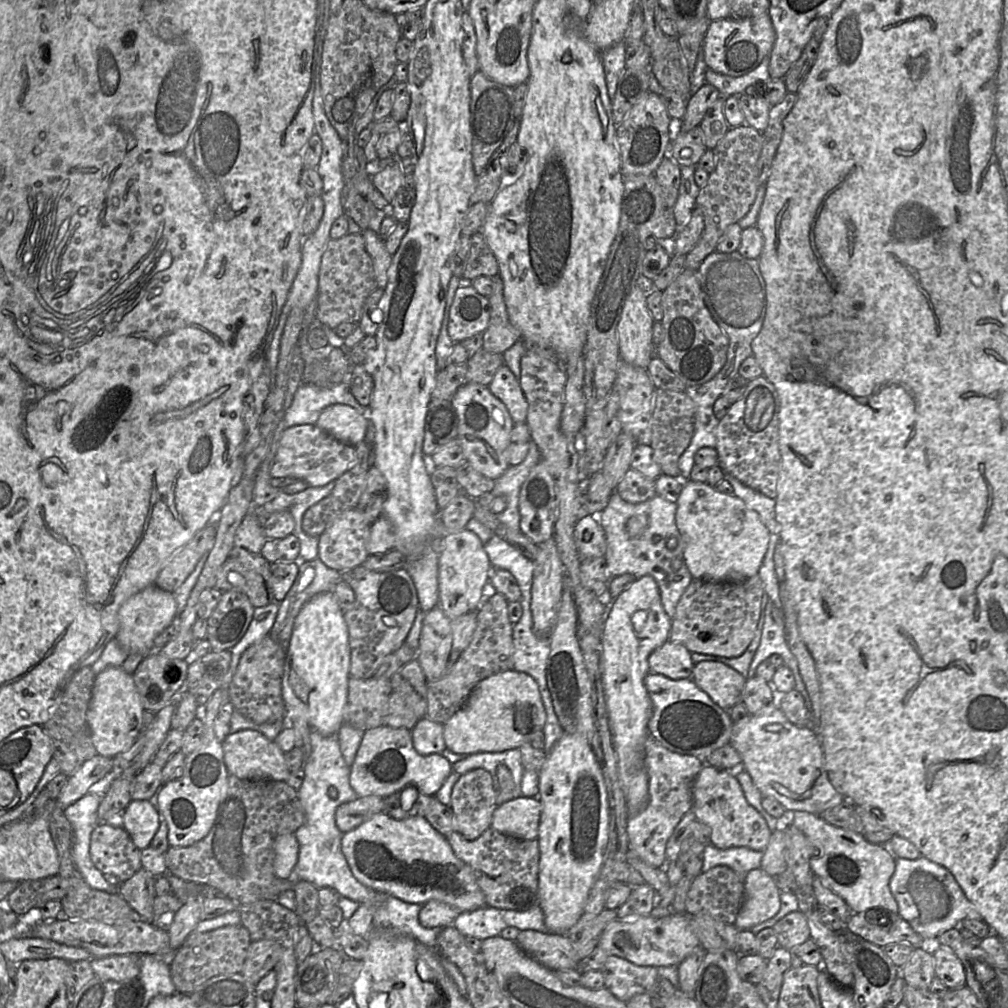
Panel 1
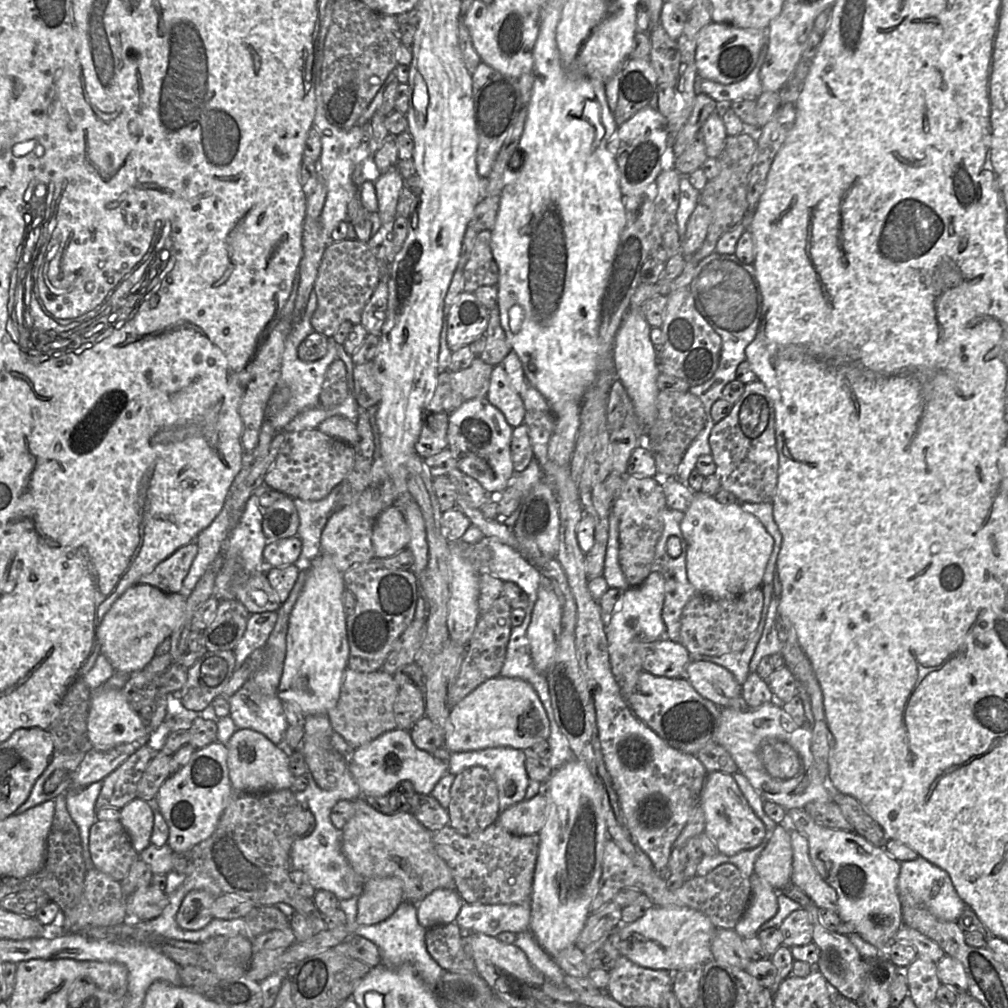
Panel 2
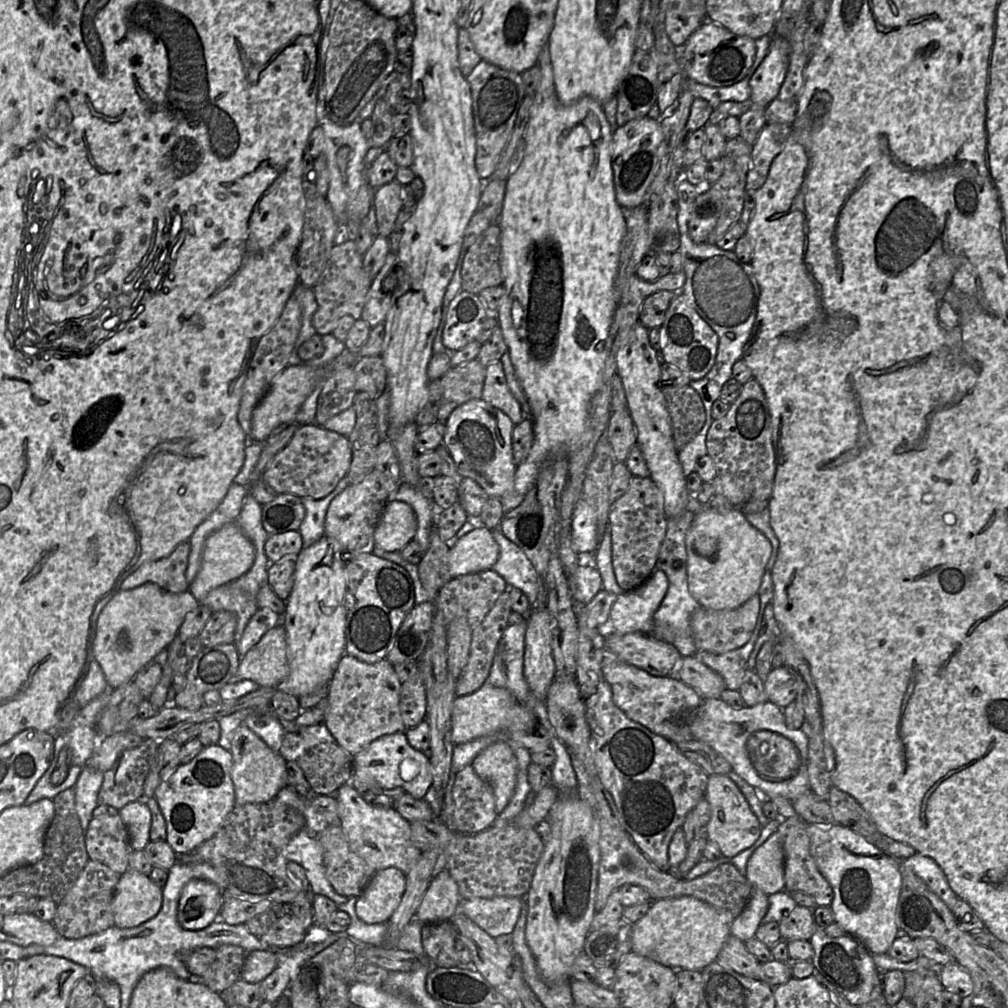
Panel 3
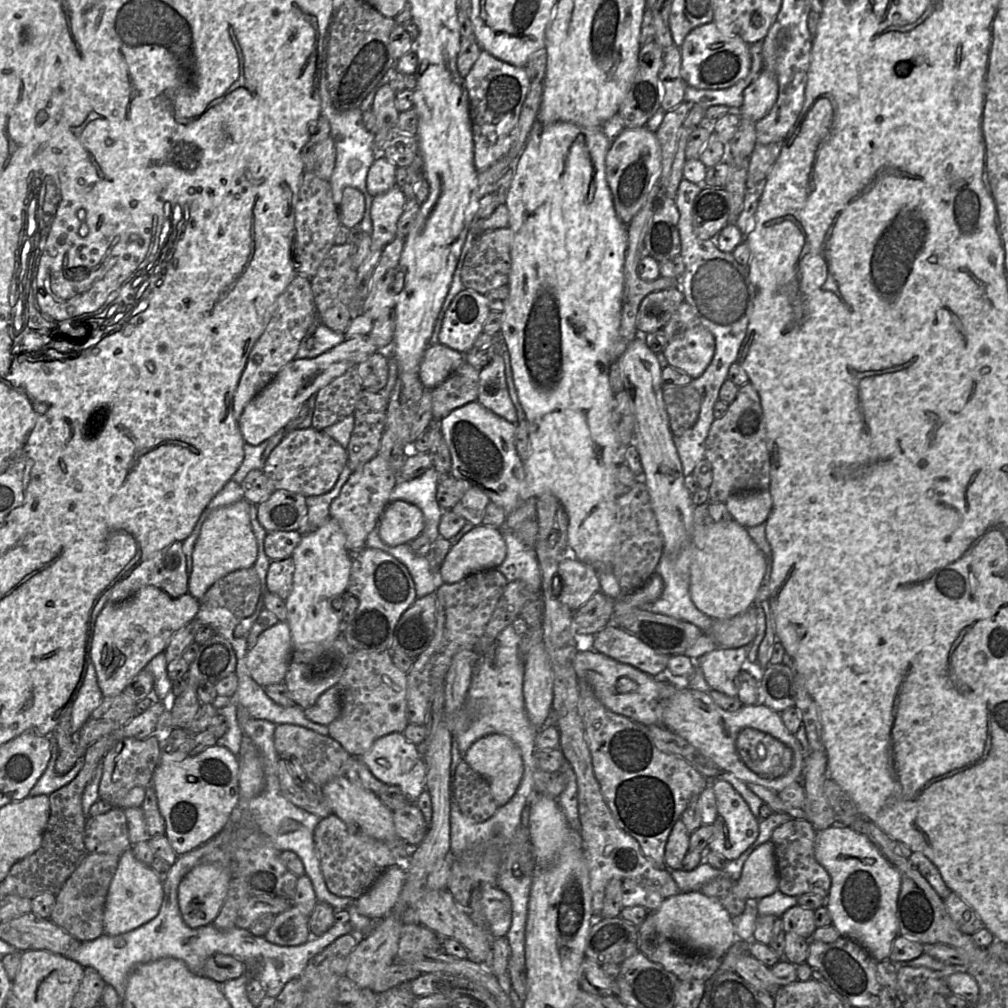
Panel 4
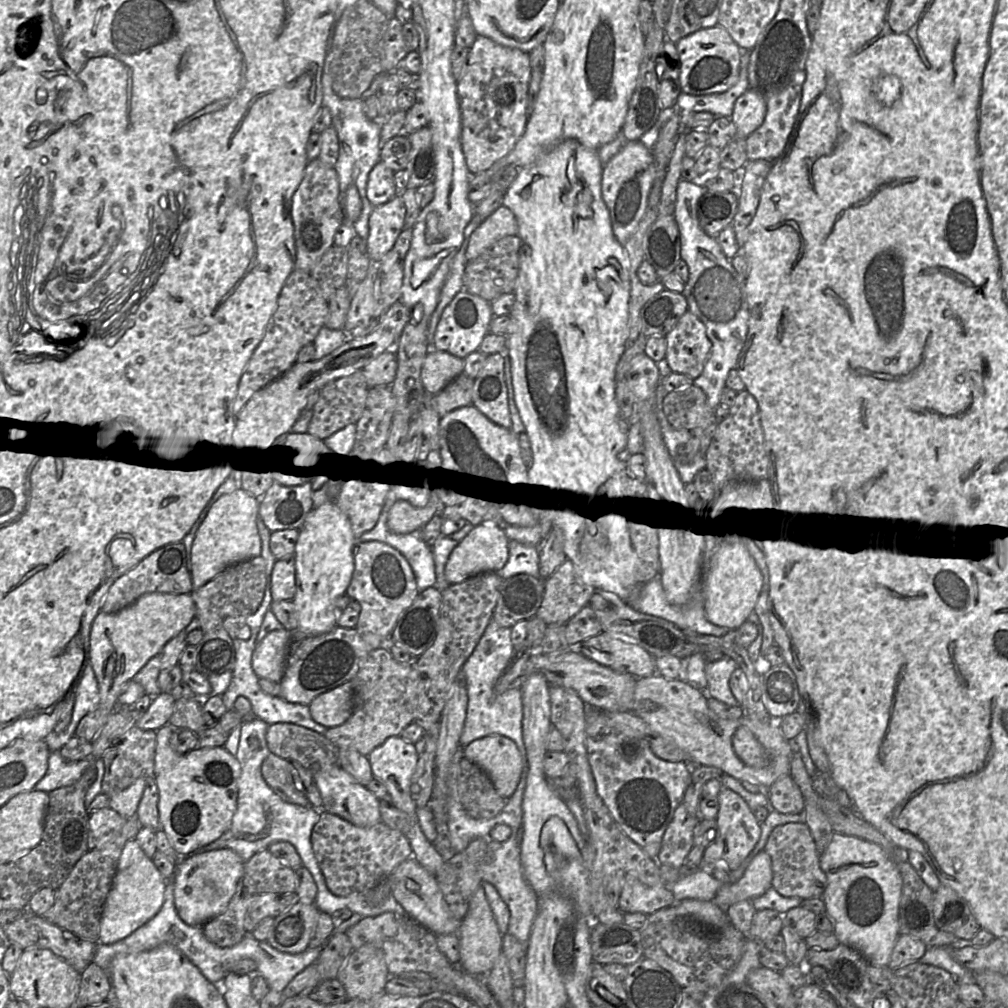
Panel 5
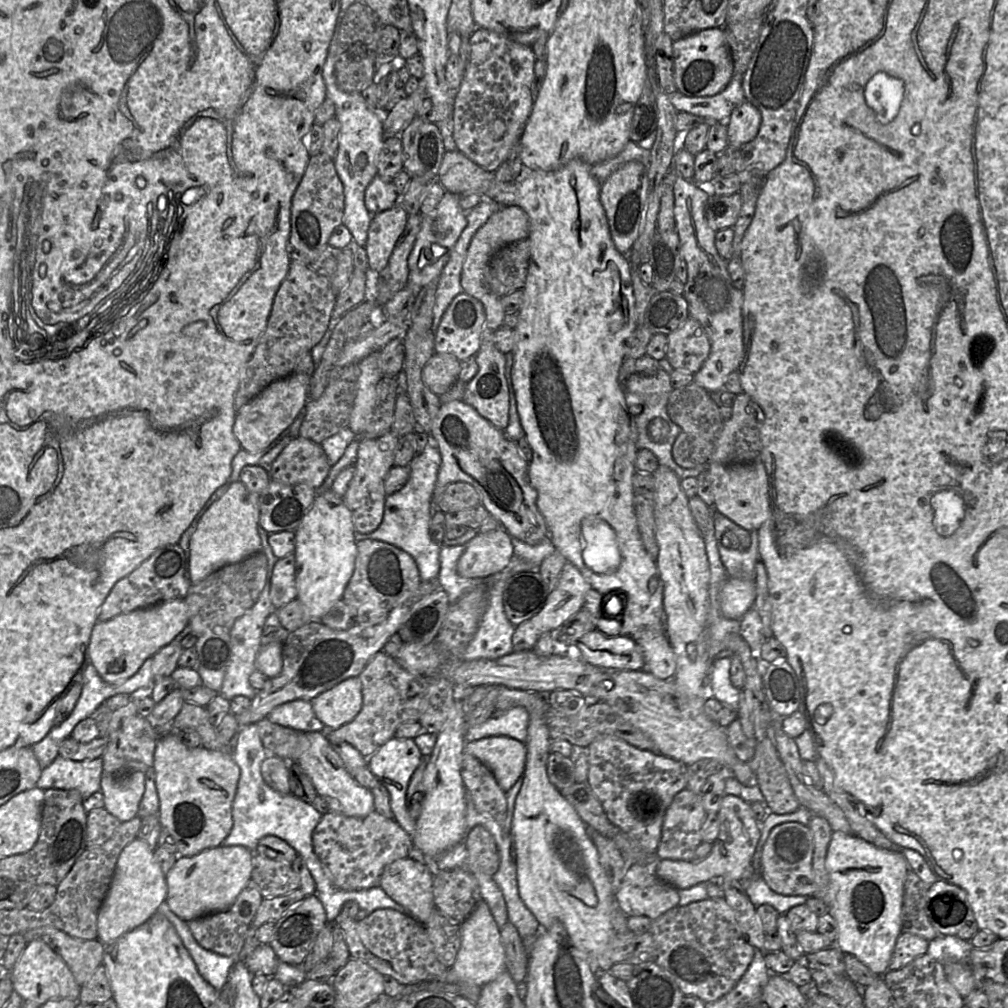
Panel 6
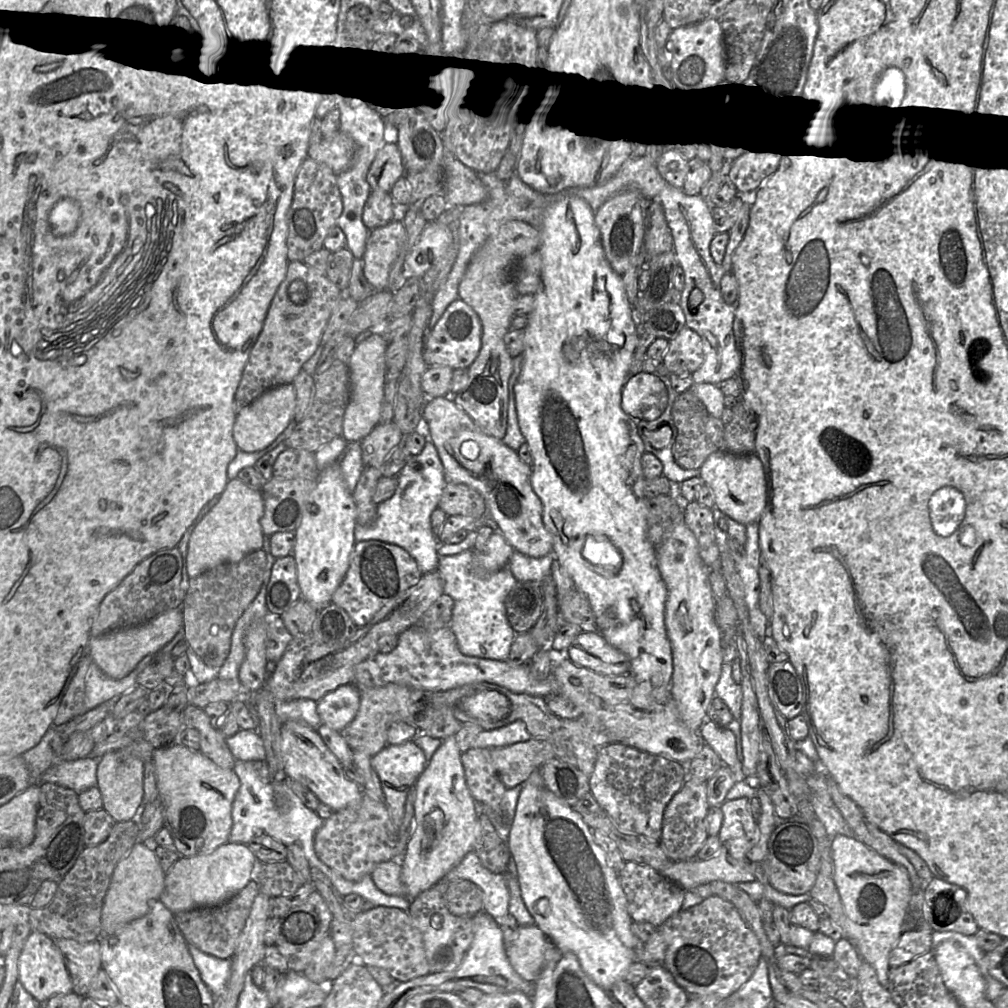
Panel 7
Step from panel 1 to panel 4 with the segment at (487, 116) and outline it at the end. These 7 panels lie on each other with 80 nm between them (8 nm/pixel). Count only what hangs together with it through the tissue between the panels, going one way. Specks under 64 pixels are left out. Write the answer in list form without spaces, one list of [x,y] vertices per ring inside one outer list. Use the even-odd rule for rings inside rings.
[[[482,50],[464,78],[464,84],[469,102],[474,166],[482,173],[508,154],[531,82],[525,67],[514,66]]]

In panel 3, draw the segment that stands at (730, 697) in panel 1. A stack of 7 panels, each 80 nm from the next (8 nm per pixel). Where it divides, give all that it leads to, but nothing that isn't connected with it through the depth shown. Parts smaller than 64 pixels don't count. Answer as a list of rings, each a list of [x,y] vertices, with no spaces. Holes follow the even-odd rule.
[[[694,656],[681,659],[677,666],[677,676],[703,698],[720,698],[726,689],[722,676]]]

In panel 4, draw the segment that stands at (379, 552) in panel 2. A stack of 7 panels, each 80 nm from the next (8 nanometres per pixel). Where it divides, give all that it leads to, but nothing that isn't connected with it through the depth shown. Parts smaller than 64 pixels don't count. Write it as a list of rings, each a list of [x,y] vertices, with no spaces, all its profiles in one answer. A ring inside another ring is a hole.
[[[396,500],[388,503],[378,523],[379,536],[388,546],[409,544],[424,531],[424,516],[415,505]]]

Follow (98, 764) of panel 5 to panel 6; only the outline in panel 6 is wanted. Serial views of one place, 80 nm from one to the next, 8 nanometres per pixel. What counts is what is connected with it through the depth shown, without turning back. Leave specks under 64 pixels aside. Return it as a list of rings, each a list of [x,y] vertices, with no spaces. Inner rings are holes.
[[[58,755],[54,761],[42,769],[36,783],[40,789],[50,788],[78,790],[83,799],[101,790],[103,773],[102,758],[75,761]]]

